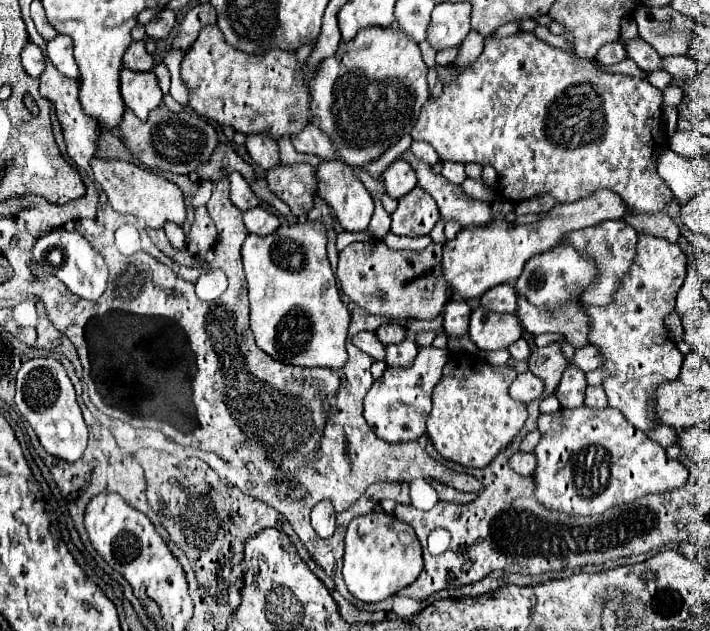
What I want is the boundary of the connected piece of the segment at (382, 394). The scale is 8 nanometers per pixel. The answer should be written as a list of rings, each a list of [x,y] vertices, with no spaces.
[[[420,347],[412,369],[386,369],[382,379],[374,381],[372,389],[364,397],[364,419],[380,439],[400,443],[414,441],[426,433],[426,417],[432,409],[432,391],[440,381],[448,355],[448,349]]]

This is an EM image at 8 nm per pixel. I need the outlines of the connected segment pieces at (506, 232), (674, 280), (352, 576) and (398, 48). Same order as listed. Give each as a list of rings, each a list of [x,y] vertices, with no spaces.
[[[602,189],[576,203],[556,205],[544,215],[528,215],[528,221],[526,219],[518,221],[514,223],[514,227],[508,225],[504,219],[496,219],[496,225],[488,225],[488,229],[460,231],[454,241],[448,241],[444,245],[442,277],[446,279],[452,293],[458,295],[462,301],[478,299],[496,285],[502,285],[502,283],[514,285],[520,273],[524,271],[526,263],[534,255],[540,255],[546,249],[552,249],[552,245],[556,245],[564,233],[592,227],[608,219],[620,221],[626,215],[632,215],[632,211],[624,207],[624,201],[616,193]]]
[[[638,235],[634,265],[620,279],[612,303],[604,307],[588,307],[578,295],[574,303],[584,307],[588,315],[588,345],[598,347],[604,357],[602,369],[608,373],[602,387],[608,405],[618,409],[636,429],[650,433],[658,425],[656,389],[664,381],[676,381],[682,367],[682,353],[668,337],[664,319],[674,313],[676,295],[686,281],[686,257],[676,243],[652,235]]]
[[[374,511],[352,519],[346,529],[344,581],[348,591],[362,603],[380,603],[412,585],[422,571],[422,547],[410,525],[386,513]]]
[[[364,29],[364,33],[356,35],[356,41],[342,41],[340,49],[320,65],[316,77],[308,83],[308,115],[312,121],[318,121],[320,131],[332,139],[336,159],[350,167],[366,167],[412,131],[422,105],[430,97],[426,71],[428,67],[420,57],[418,45],[412,45],[404,33],[398,33],[398,29]]]

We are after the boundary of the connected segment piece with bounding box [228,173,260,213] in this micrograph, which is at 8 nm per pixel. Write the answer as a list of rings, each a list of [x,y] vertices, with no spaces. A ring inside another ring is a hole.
[[[232,173],[228,179],[230,179],[230,201],[236,209],[240,209],[244,213],[260,203],[260,199],[252,193],[250,185],[244,181],[244,177],[240,173]]]

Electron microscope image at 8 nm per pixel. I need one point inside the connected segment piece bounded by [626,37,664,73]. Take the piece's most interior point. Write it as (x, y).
(647, 59)

